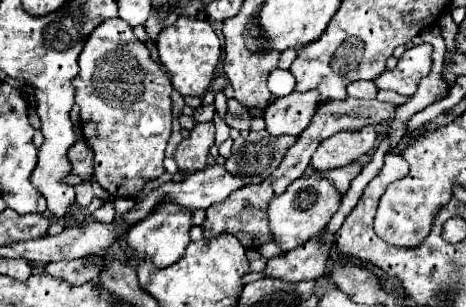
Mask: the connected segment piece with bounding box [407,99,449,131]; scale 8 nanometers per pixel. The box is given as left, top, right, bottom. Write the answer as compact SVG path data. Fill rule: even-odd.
M441 99L441 101L433 103L433 105L429 105L427 109L423 109L423 111L419 111L419 113L415 113L415 115L407 121L407 131L415 131L415 129L419 129L421 125L425 125L425 123L433 121L439 113L443 113L443 111L447 111L447 109L449 109L449 103L447 103L445 99Z

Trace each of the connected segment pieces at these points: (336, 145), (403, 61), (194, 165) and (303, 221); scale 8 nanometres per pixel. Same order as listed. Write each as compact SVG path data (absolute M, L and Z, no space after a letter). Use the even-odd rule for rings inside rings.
M363 127L361 131L341 131L333 137L321 141L311 157L311 167L317 171L329 171L335 167L349 165L375 147L377 133L373 127Z
M419 43L409 47L397 61L397 67L391 71L383 71L375 85L379 89L391 89L401 95L411 97L417 91L417 85L423 77L429 75L433 65L433 47L429 43Z
M195 123L189 137L183 139L173 155L173 159L179 163L179 173L183 177L193 175L195 171L201 171L207 167L209 149L215 143L215 127L213 123Z
M313 173L311 177L307 175L299 177L287 187L283 195L275 197L269 203L267 213L269 213L269 227L271 227L273 239L281 245L283 253L299 247L301 243L309 241L309 237L315 237L325 229L333 213L339 209L339 205L341 205L341 193L333 185L333 181L323 177L321 173Z

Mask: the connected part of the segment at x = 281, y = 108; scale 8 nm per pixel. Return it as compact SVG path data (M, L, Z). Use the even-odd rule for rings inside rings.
M293 91L285 97L279 97L265 109L263 119L267 131L273 135L283 135L283 133L299 135L313 119L317 107L319 107L317 91L307 91L307 93Z

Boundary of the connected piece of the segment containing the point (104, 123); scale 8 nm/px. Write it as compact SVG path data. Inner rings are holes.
M121 19L103 21L79 55L79 75L73 79L75 103L81 107L81 129L87 145L95 155L95 181L111 197L133 197L149 179L163 175L163 151L171 135L171 81L163 65L159 65L143 41L133 33L133 27Z

